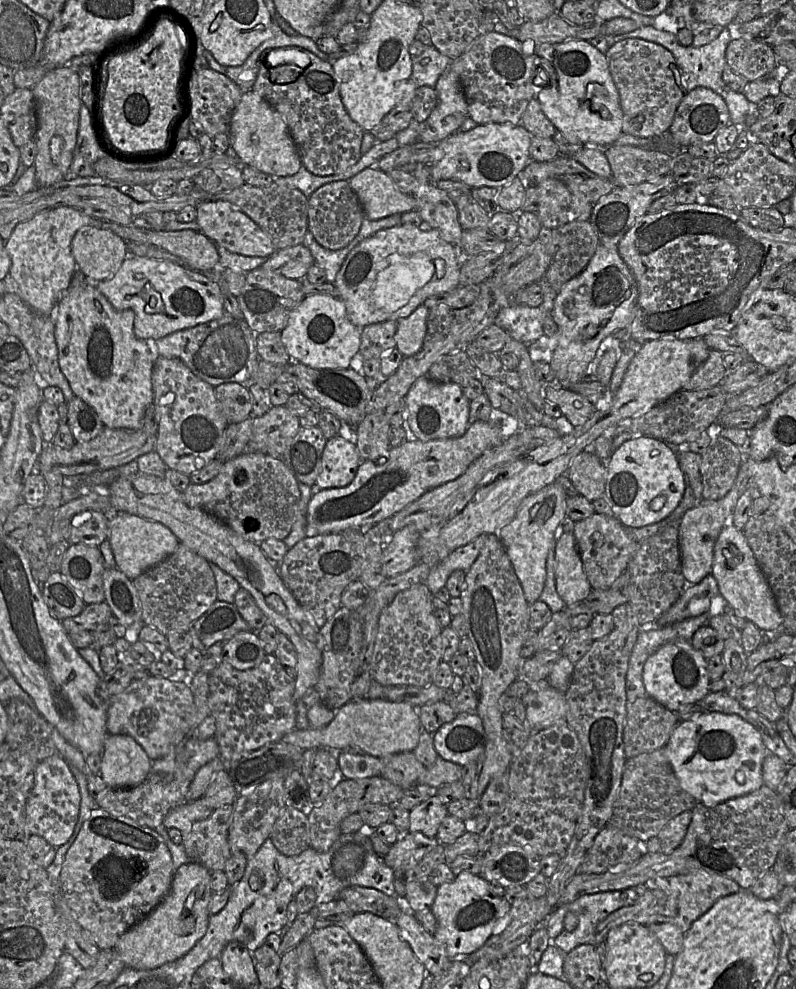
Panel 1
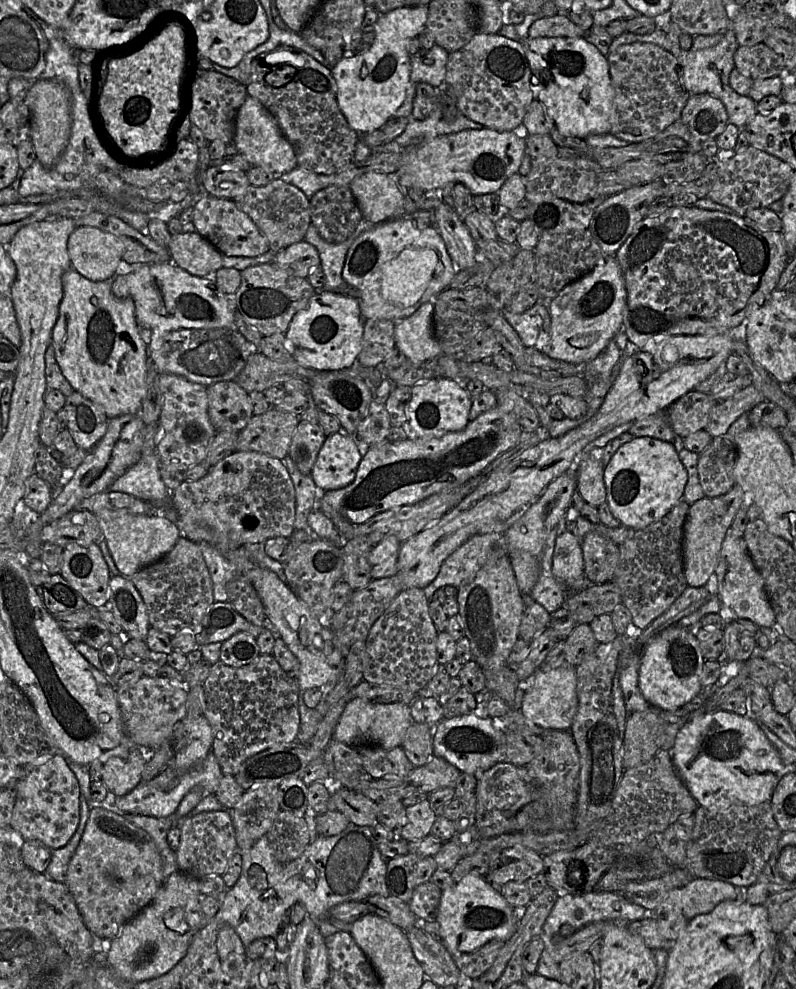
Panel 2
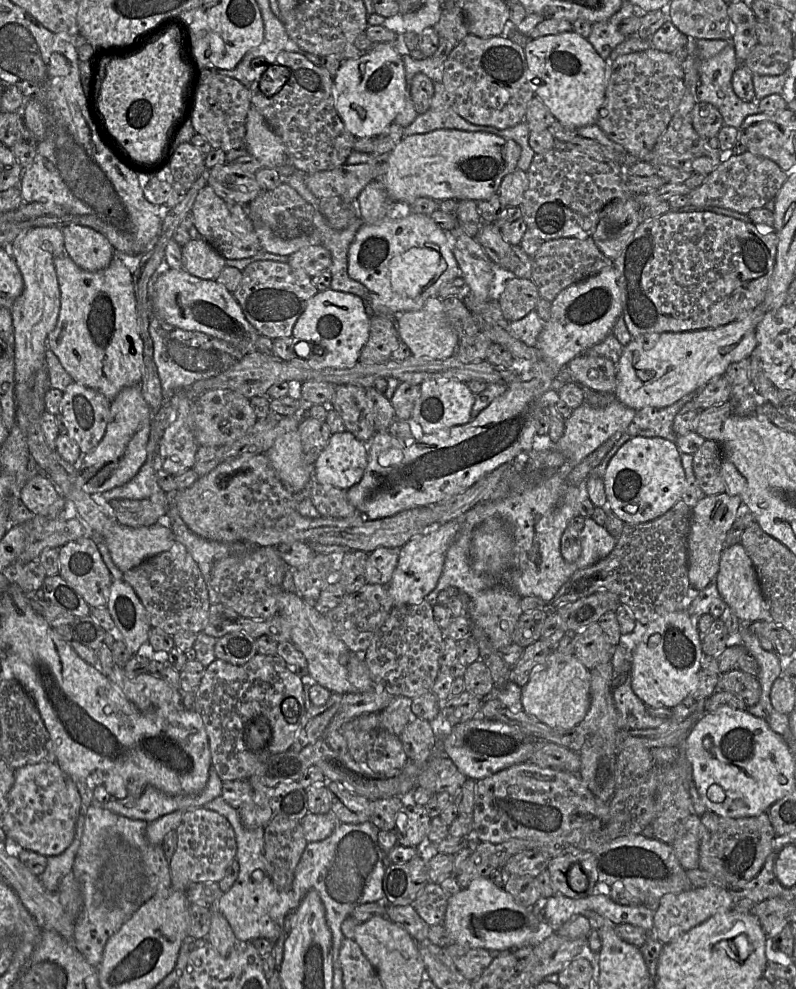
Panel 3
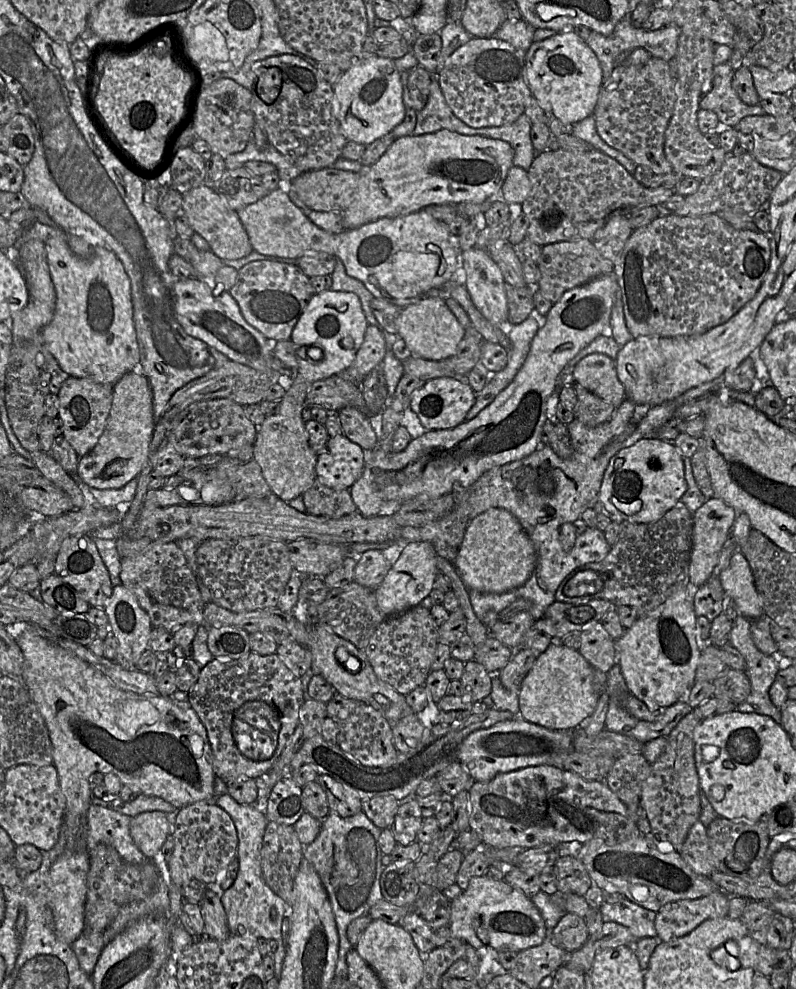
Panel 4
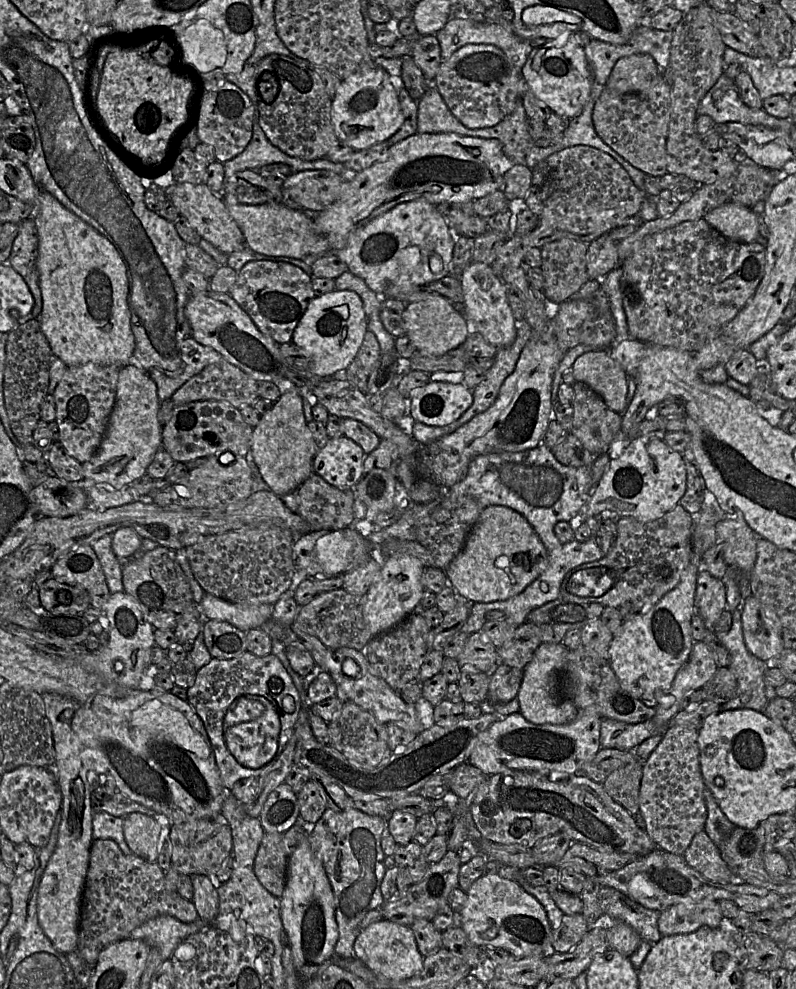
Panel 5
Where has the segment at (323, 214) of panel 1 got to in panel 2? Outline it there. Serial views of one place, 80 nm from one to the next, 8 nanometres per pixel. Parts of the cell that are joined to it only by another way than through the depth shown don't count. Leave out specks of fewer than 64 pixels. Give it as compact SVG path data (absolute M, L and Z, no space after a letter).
M330 185L310 198L311 223L327 242L345 241L364 218L350 186Z

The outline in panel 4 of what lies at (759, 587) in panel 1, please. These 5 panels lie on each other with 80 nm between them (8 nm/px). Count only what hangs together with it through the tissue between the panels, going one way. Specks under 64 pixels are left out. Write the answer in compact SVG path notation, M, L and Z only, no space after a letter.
M741 550L733 554L719 579L726 595L735 601L739 614L751 621L765 614L765 605L756 588L750 564Z

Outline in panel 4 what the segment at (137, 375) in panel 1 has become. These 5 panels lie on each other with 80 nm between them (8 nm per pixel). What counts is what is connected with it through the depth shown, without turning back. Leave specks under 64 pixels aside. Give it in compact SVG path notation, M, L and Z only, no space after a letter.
M36 210L36 221L53 226L52 234L45 241L45 252L56 302L52 320L41 331L43 340L63 371L71 377L114 385L126 373L137 369L140 363L130 282L124 265L113 251L104 247L93 247L93 255L89 259L82 259L70 250L67 233L56 226L46 212Z

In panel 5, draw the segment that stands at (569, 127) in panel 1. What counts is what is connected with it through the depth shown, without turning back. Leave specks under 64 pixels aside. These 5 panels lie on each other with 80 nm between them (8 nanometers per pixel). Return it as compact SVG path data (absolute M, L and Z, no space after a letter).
M576 33L560 34L544 45L534 47L521 69L527 90L559 116L572 119L578 116L588 101L592 74L584 51L576 40Z

